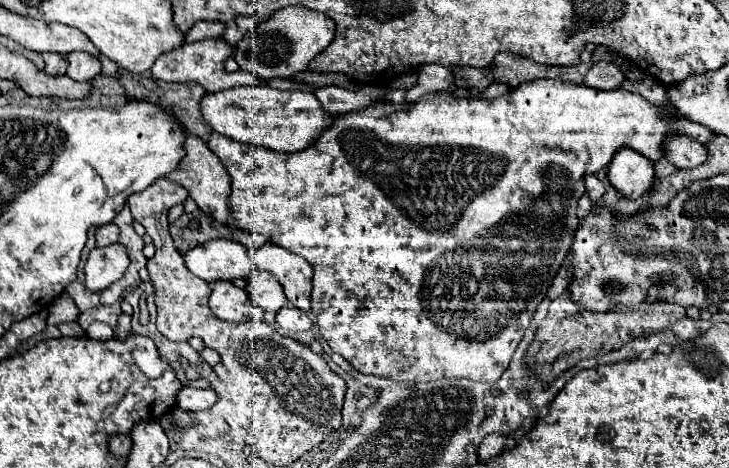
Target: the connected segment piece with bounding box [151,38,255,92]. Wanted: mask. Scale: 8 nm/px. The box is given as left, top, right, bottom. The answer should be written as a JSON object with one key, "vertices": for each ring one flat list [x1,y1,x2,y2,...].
{"vertices":[[207,38,193,44,183,44,171,52,161,54,151,72,153,78,157,80,165,80,165,82,197,82,201,84,207,92,217,92,223,88,231,88,231,86,239,86,239,84,251,84,255,82,253,74,247,74,243,70,237,70,235,74,225,72,224,62,233,54,233,48,223,40,223,38]]}

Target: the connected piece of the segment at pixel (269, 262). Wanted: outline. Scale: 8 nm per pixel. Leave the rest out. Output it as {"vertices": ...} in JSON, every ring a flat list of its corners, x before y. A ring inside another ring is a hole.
{"vertices":[[267,242,255,252,255,262,261,270,271,272,281,282,287,300,295,308,303,312,311,310,313,270,305,258,299,258,289,250,283,250,281,246]]}

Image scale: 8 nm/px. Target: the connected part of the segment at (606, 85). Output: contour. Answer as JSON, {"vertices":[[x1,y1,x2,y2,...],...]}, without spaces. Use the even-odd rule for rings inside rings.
{"vertices":[[597,62,591,66,591,70,585,76,585,82,589,88,601,88,601,90,611,90,619,88,623,82,623,74,617,70,617,66,611,66,607,62]]}

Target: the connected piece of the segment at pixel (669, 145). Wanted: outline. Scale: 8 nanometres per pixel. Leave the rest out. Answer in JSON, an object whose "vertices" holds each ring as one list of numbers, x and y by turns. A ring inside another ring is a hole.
{"vertices":[[671,134,663,142,663,156,675,166,675,168,695,168,707,158,707,150,703,144,689,136]]}

